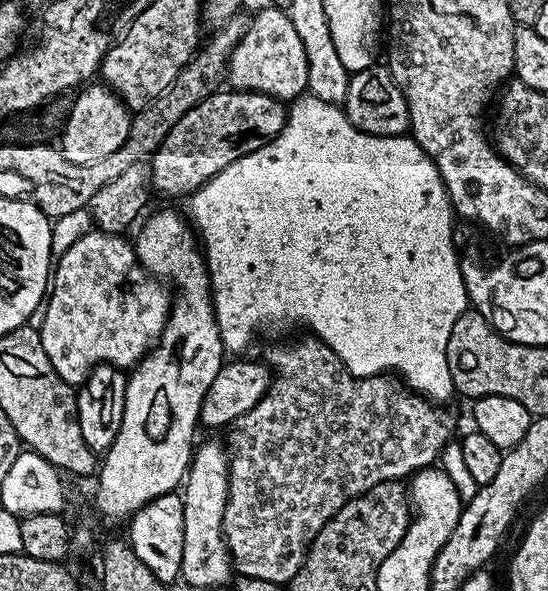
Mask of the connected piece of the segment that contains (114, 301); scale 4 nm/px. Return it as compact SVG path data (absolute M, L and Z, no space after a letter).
M85 231L66 255L55 262L50 277L50 296L42 309L44 318L38 321L42 348L46 350L50 363L54 363L54 371L58 371L64 382L73 387L83 385L98 365L115 365L118 369L131 370L163 336L173 302L165 282L150 275L140 265L133 242L127 236Z

